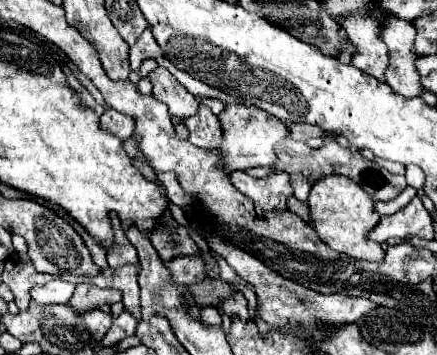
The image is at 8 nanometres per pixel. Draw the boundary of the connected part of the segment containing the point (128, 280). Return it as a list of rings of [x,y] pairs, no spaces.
[[[121,266],[121,268],[105,268],[99,276],[91,278],[91,284],[101,288],[121,290],[123,310],[133,314],[135,320],[141,320],[140,287],[137,284],[137,268]]]

